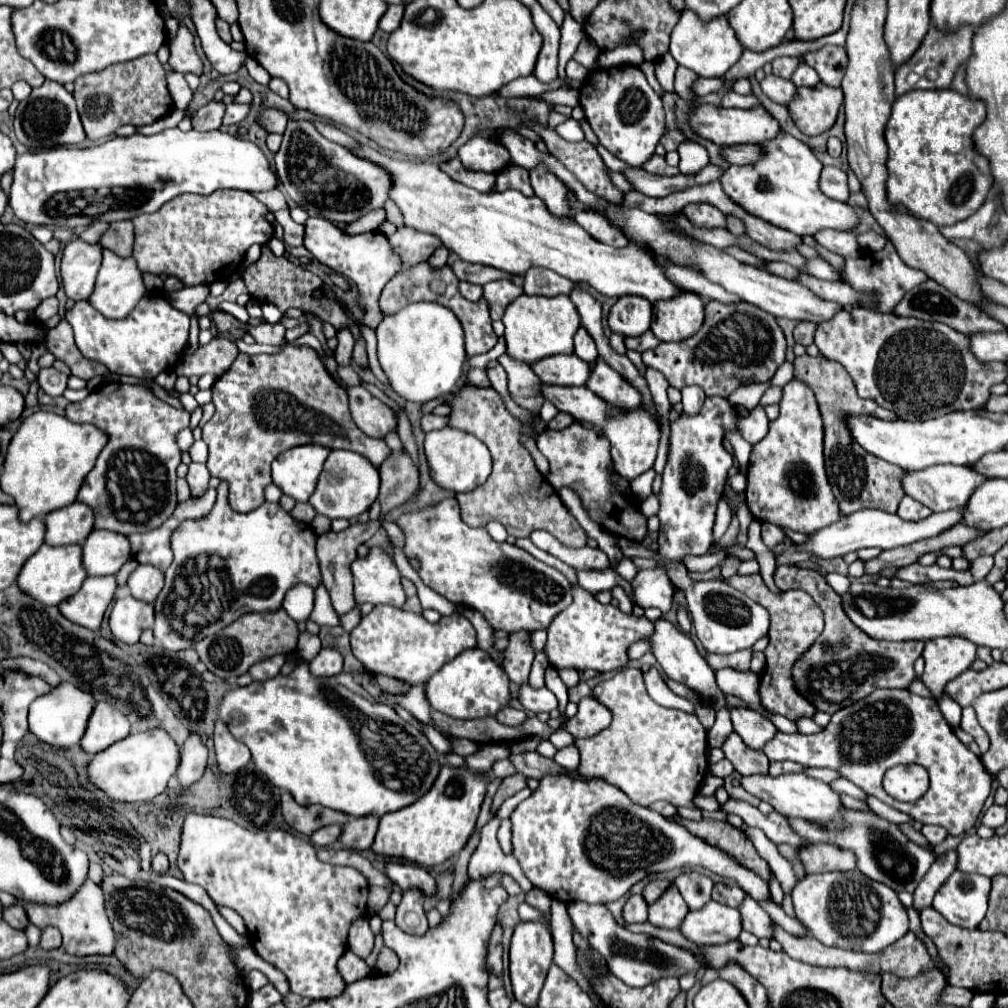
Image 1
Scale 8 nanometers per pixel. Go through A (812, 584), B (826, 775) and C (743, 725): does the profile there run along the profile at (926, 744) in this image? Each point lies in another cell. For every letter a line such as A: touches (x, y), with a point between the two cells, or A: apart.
A: touches (868, 695)
B: touches (824, 767)
C: touches (768, 740)

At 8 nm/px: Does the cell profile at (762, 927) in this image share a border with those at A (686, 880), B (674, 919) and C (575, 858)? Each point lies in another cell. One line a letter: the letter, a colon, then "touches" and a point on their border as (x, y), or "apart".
A: apart
B: apart
C: touches (751, 896)

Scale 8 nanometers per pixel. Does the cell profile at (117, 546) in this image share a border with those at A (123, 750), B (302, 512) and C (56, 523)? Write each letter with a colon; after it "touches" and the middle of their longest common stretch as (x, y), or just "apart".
A: apart
B: apart
C: touches (87, 536)

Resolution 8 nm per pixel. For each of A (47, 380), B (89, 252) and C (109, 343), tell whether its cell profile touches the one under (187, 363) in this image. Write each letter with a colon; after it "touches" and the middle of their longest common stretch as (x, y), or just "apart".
A: apart
B: apart
C: touches (180, 361)

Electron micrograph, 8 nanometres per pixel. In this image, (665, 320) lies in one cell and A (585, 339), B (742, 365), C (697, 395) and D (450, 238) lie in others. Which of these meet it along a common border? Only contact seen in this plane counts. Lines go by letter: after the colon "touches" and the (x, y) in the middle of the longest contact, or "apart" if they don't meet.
A: apart
B: touches (694, 333)
C: apart
D: touches (668, 299)

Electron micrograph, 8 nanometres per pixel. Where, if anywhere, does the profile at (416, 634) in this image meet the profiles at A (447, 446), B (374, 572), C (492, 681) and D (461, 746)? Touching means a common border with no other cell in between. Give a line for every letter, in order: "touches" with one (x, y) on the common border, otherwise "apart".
A: apart
B: touches (389, 605)
C: touches (450, 660)
D: apart

